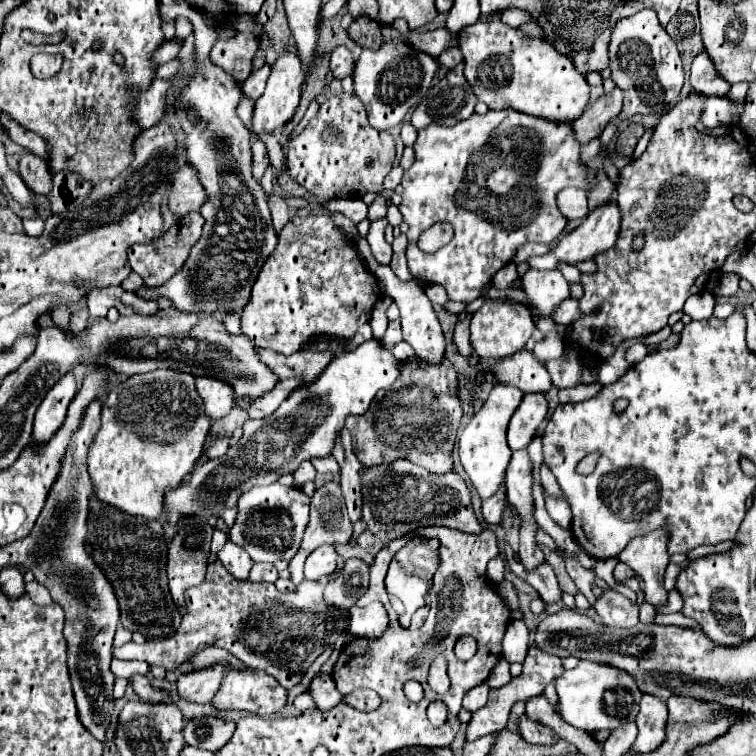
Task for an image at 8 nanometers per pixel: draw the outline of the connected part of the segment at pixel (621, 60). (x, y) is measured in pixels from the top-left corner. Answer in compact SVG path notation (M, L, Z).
M644 9L632 17L624 17L614 25L610 45L608 45L608 55L610 55L612 79L620 89L624 89L624 107L620 115L604 129L602 137L606 141L614 137L618 125L624 119L630 119L636 113L664 111L668 105L672 105L678 99L678 93L684 83L682 61L676 43L668 37L664 27L658 23L656 11L652 9Z

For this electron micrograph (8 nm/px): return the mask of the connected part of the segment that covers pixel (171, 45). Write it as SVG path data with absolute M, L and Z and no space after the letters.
M178 39L166 41L166 43L154 53L154 61L156 61L158 65L168 63L168 61L172 61L172 59L180 53L180 49L182 49L182 41L178 41Z

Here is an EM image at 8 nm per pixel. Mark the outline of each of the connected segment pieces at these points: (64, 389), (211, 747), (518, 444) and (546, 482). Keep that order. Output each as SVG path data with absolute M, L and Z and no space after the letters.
M72 373L62 375L62 379L46 393L44 401L40 403L34 419L34 433L32 433L32 443L44 445L54 437L54 433L60 429L64 423L68 403L78 391L78 381Z
M230 715L220 717L196 717L186 723L184 739L192 747L200 747L216 753L234 735L234 719Z
M528 393L524 395L520 407L512 415L508 427L508 445L512 451L526 449L536 435L538 425L544 421L548 411L548 403L542 393Z
M542 463L542 467L540 467L540 481L542 481L542 487L544 487L550 495L554 495L554 497L558 497L558 499L564 499L564 495L560 493L560 487L558 487L558 483L556 483L556 477L548 471L548 465L546 465L546 463Z

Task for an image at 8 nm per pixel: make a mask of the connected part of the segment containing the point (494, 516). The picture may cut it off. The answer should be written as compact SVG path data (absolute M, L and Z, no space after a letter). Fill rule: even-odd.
M500 485L498 491L492 497L488 497L488 501L484 501L484 505L482 505L484 519L488 523L500 523L504 511L506 511L506 505L508 505L506 491L504 491L504 485Z

